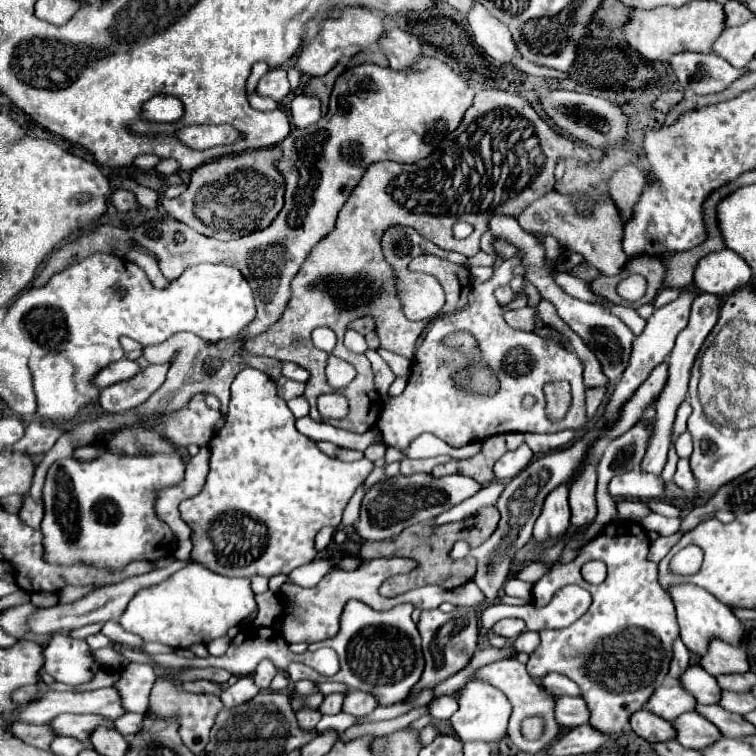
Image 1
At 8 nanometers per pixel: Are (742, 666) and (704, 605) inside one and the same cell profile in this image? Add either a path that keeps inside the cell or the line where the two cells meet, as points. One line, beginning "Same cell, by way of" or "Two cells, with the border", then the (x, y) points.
Two cells, with the border (696, 658), (703, 656), (707, 652), (708, 643), (714, 637), (719, 637), (721, 640), (725, 640), (725, 642), (735, 646), (741, 645)

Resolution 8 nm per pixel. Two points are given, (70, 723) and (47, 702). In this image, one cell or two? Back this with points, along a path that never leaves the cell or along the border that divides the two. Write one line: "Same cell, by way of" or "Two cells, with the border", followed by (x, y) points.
Two cells, with the border (48, 724), (57, 716), (66, 713), (78, 715), (97, 715), (100, 717), (105, 717), (107, 720), (114, 721)

